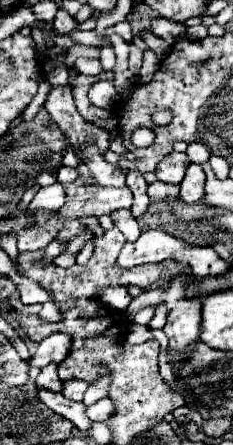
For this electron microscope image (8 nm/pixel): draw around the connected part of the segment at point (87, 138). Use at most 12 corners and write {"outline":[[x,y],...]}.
{"outline":[[71,87],[45,101],[59,129],[103,187],[123,187],[125,173],[103,159],[109,131],[87,123]]}

